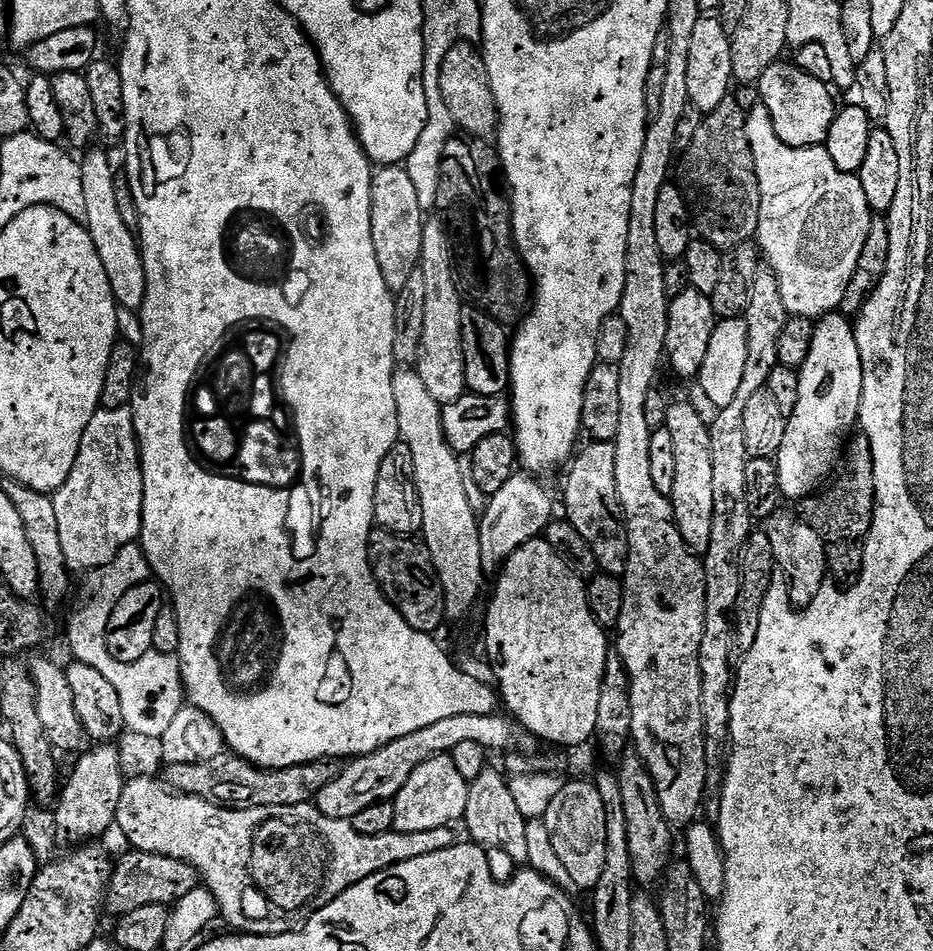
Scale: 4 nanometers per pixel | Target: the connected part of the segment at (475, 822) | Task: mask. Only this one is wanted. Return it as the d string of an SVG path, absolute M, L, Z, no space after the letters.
M485 766L482 774L474 778L468 785L466 798L466 814L462 821L463 827L468 827L471 843L480 845L485 850L493 853L501 852L509 856L516 866L527 865L528 851L526 850L526 830L528 820L518 810L514 794L509 788L509 781L500 772L495 772L492 766Z

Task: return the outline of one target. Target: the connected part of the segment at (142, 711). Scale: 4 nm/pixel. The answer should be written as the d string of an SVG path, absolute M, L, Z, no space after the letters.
M139 543L127 544L110 563L83 577L84 585L80 588L80 605L68 624L68 648L72 651L71 659L77 664L92 666L118 690L118 699L122 701L122 718L124 727L134 735L145 735L146 738L160 739L162 734L174 723L181 705L151 704L148 700L180 700L185 699L184 679L180 674L180 662L176 658L145 658L138 662L118 662L110 658L110 650L106 646L106 634L110 614L114 614L114 606L122 598L126 590L139 584L149 583L152 568L148 565L144 551Z

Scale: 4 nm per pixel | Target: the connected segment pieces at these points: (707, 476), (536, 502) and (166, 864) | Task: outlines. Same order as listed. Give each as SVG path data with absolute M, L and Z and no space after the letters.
M676 404L667 409L662 420L663 427L668 429L674 446L675 477L672 501L672 519L676 521L676 529L680 532L686 545L693 554L703 554L710 546L710 530L714 526L714 466L710 462L710 434L708 424L688 404Z
M513 474L493 496L487 497L484 516L479 517L480 550L485 573L492 574L526 542L537 539L554 519L552 496L531 474Z
M128 850L128 853L117 864L115 861L114 867L111 869L106 893L106 908L107 911L113 912L113 917L119 918L130 914L134 910L142 910L142 906L158 906L159 904L171 906L183 898L184 895L190 893L192 888L197 887L197 884L197 877L187 864L181 864L180 861L174 860L169 856Z

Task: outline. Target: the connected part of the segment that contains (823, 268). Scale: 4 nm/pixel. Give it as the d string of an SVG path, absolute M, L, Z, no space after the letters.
M763 106L749 107L746 112L746 138L750 138L750 150L754 154L754 166L758 174L758 186L760 187L760 217L758 218L758 230L755 239L766 261L767 267L776 276L778 290L782 296L782 306L792 318L823 318L835 313L840 307L842 298L846 298L846 286L850 286L850 274L854 274L854 266L858 266L858 258L862 254L862 246L866 246L866 238L870 234L870 226L874 219L872 207L866 202L866 194L862 190L862 182L859 175L850 172L840 172L838 166L834 166L834 158L830 158L827 147L791 148L779 138L772 125L770 114Z

